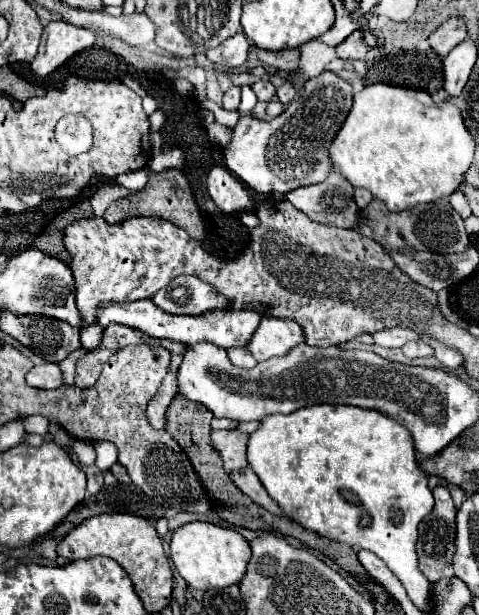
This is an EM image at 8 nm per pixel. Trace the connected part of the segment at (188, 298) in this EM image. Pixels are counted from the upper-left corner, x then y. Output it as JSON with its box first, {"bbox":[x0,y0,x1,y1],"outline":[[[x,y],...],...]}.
{"bbox":[152,277,226,315],"outline":[[[176,277],[164,289],[152,295],[152,303],[174,315],[202,315],[206,311],[226,309],[226,297],[218,295],[212,285],[198,277]]]}

